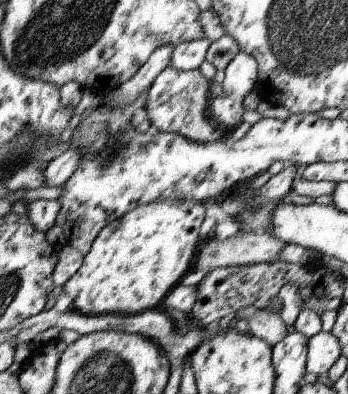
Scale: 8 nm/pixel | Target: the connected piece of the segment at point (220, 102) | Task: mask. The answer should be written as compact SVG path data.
M240 50L224 72L223 94L211 100L209 114L229 134L242 122L243 100L255 89L258 64L253 56Z

